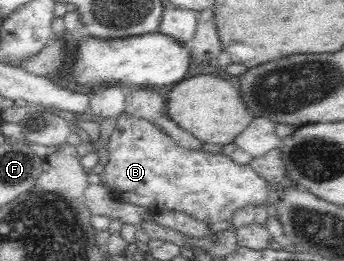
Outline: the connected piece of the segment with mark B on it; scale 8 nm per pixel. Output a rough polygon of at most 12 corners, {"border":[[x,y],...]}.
{"border":[[121,114],[99,184],[209,223],[268,208],[251,165]]}

